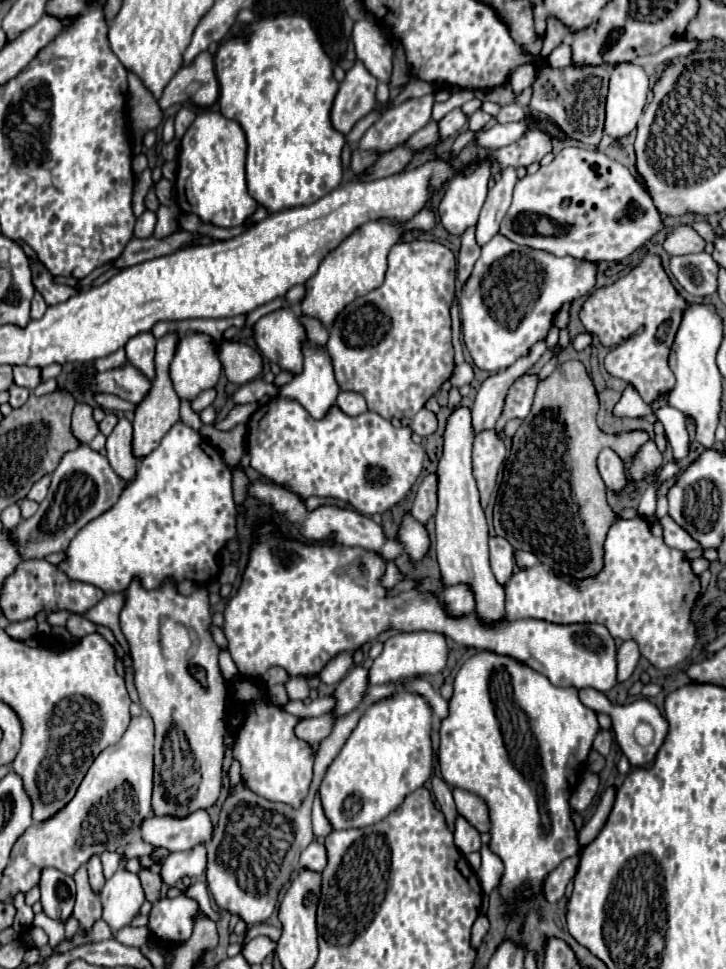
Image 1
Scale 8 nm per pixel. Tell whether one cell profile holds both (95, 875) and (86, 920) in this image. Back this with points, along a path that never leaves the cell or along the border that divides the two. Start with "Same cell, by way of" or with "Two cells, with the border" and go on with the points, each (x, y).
Two cells, with the border (86, 866), (90, 887), (93, 889), (93, 892), (97, 896), (99, 896)

